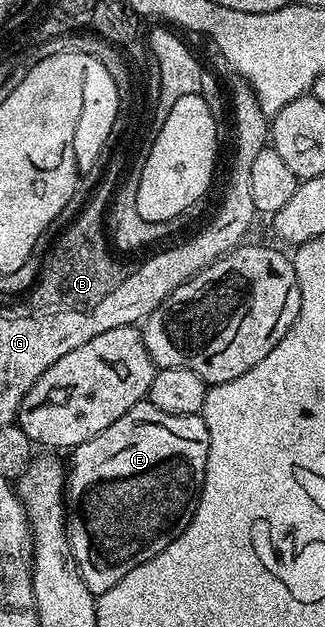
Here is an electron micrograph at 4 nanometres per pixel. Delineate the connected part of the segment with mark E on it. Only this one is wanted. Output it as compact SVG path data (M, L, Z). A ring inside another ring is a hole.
M147 399L140 401L134 407L130 407L130 411L126 411L126 415L122 415L122 419L114 419L114 423L110 423L110 427L106 427L106 431L94 435L94 439L90 439L79 445L77 449L71 450L72 465L70 461L70 468L66 473L66 493L71 504L72 501L76 504L76 510L73 513L71 510L66 521L68 546L72 551L72 558L76 561L76 570L82 575L82 579L90 592L99 595L110 591L110 587L114 587L114 583L118 583L118 579L122 579L122 575L134 571L134 567L146 563L146 559L154 559L154 555L158 555L158 551L162 551L173 539L182 535L182 531L194 515L197 501L200 500L200 488L204 485L204 476L206 475L206 455L209 451L210 431L206 431L203 416L166 415L166 411L158 411Z

